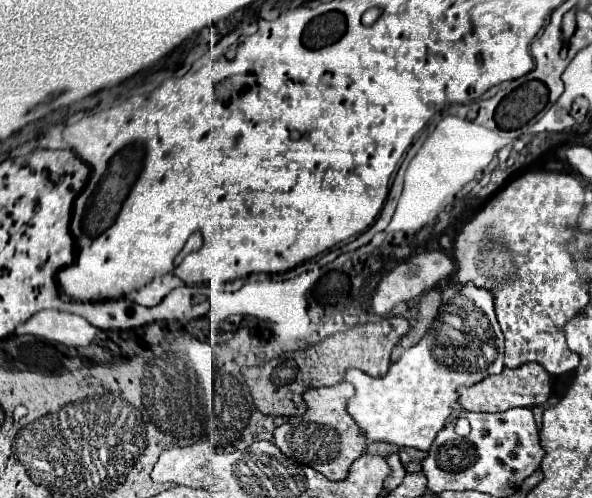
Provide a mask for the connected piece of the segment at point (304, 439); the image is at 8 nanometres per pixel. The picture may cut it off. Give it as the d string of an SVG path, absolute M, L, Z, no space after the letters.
M340 382L332 388L312 388L304 394L308 410L302 416L290 418L284 426L276 428L274 444L288 458L314 458L314 468L328 480L344 480L356 458L366 452L366 438L360 426L346 412L346 402L354 396L354 386Z

